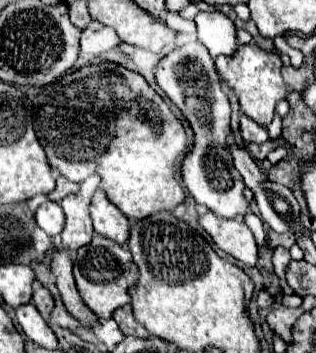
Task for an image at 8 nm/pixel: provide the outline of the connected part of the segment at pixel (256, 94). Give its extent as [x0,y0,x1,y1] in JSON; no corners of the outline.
[217,43,287,127]

